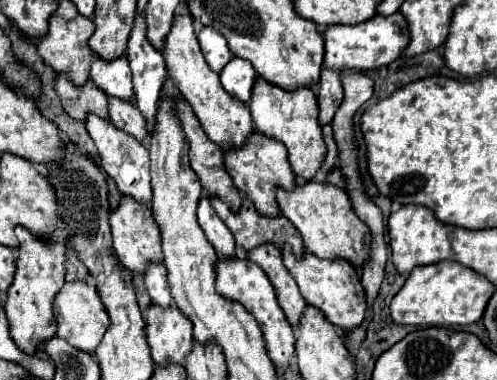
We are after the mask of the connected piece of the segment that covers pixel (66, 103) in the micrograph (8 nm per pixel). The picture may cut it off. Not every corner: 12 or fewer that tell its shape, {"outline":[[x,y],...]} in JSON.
{"outline":[[57,75],[55,91],[77,121],[109,119],[107,95],[91,81],[75,87]]}

